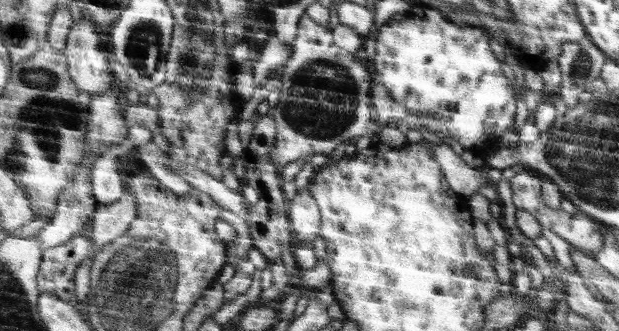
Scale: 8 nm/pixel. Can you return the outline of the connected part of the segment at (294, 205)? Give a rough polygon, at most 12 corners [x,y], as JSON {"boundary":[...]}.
{"boundary":[[306,188],[287,201],[296,244],[320,234],[320,210]]}

